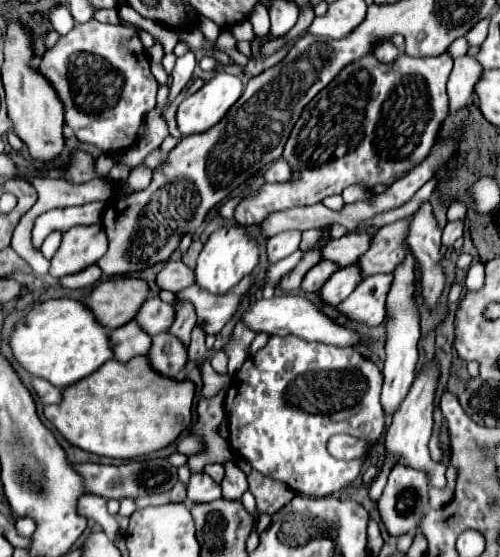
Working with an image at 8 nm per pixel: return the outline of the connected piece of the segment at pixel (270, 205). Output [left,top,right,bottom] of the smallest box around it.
[234,53,452,225]

